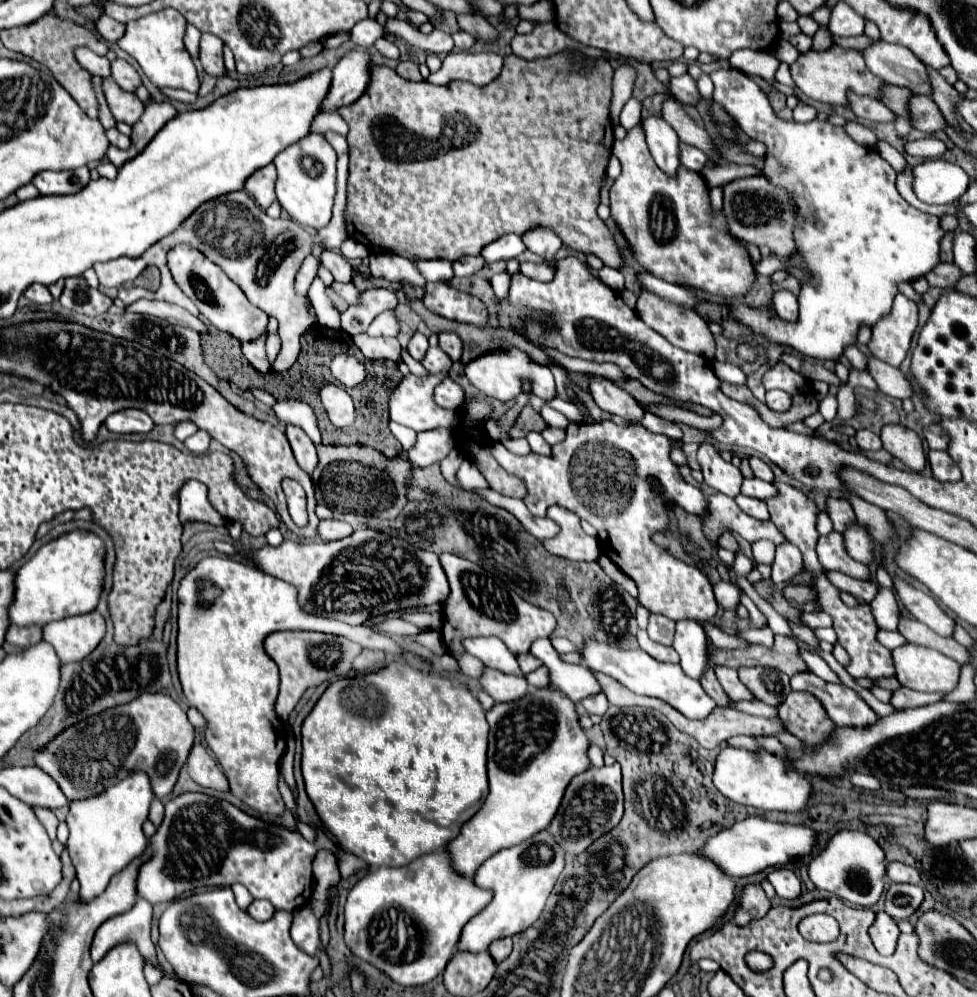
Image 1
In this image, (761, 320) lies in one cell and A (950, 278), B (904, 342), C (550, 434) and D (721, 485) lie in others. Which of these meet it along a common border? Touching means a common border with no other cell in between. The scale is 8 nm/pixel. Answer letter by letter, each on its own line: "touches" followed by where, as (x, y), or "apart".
A: touches (932, 268)
B: touches (888, 312)
C: apart
D: apart

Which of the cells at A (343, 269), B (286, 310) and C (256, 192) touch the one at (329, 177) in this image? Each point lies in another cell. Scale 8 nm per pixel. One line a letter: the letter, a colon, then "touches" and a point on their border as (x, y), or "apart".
A: apart
B: touches (336, 161)
C: touches (275, 180)

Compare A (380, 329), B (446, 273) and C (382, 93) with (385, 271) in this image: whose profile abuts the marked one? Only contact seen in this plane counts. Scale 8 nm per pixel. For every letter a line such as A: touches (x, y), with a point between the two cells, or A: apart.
A: apart
B: touches (420, 272)
C: touches (393, 254)

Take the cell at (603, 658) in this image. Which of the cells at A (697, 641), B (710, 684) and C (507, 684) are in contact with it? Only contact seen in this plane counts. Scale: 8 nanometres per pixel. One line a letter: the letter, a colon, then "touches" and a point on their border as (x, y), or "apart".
A: touches (686, 674)
B: touches (707, 693)
C: apart

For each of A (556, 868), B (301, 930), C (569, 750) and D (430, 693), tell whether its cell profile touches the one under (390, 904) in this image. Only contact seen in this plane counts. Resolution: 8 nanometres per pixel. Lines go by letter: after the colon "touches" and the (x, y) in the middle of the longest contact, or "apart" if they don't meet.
A: touches (479, 911)
B: apart
C: touches (454, 866)
D: touches (406, 864)

